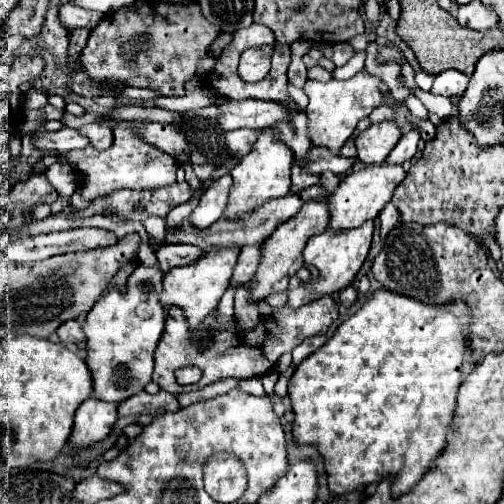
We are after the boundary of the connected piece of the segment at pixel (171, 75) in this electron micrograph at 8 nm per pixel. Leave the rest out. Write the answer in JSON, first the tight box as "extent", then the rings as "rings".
{"extent":[81,1,219,97],"rings":[[[143,1],[103,17],[91,31],[81,53],[81,67],[93,79],[117,79],[129,87],[145,87],[165,97],[185,95],[185,81],[195,75],[197,61],[207,55],[209,45],[219,35],[199,9],[199,3]]]}

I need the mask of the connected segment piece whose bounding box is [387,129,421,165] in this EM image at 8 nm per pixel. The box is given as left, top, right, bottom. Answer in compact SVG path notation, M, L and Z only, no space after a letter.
M411 129L409 133L405 133L399 143L393 147L391 155L387 157L387 163L395 163L395 165L403 165L405 161L411 161L417 153L417 143L419 143L419 133L415 129Z

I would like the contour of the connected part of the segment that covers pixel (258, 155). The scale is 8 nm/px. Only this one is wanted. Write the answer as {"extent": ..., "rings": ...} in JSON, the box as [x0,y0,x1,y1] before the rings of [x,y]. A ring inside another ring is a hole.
{"extent":[223,129,293,221],"rings":[[[263,129],[255,149],[243,157],[243,161],[239,165],[233,167],[231,177],[233,177],[233,187],[229,193],[229,205],[223,213],[223,217],[227,221],[241,221],[247,213],[259,209],[261,205],[265,205],[269,199],[277,199],[277,197],[285,197],[291,189],[291,163],[293,163],[293,153],[291,149],[277,141],[271,129]]]}

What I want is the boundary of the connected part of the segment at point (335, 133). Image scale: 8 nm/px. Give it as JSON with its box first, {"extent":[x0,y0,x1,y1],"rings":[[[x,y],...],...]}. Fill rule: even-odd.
{"extent":[303,71,385,155],"rings":[[[363,71],[347,81],[331,79],[327,83],[319,83],[319,81],[309,79],[303,89],[309,97],[309,105],[307,105],[305,113],[309,117],[307,135],[309,135],[311,143],[319,145],[319,147],[327,147],[331,153],[337,155],[341,151],[341,147],[345,145],[345,141],[355,133],[359,119],[367,117],[377,105],[383,103],[385,97],[377,89],[379,83],[381,81],[377,77],[371,77]]]}

